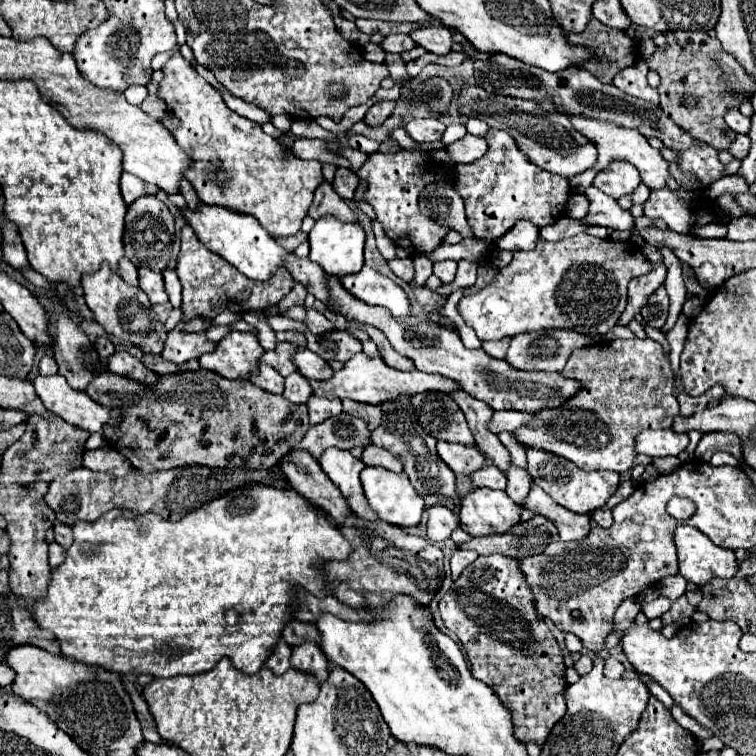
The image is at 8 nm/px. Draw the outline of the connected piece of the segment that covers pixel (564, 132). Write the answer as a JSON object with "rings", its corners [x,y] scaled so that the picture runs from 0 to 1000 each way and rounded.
{"rings":[[[612,112],[604,128],[604,147],[615,155],[634,155],[652,171],[668,171],[671,176],[676,176],[694,208],[700,208],[700,213],[726,229],[758,234],[782,224],[782,218],[790,213],[787,192],[776,181],[763,176],[747,152],[726,149],[708,134],[649,126],[631,112]]]}

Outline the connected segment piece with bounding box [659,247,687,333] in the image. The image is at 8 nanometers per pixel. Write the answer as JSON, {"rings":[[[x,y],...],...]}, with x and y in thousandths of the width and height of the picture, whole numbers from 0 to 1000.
{"rings":[[[874,327],[872,329],[877,335],[877,351],[882,353],[882,372],[880,372],[880,382],[885,388],[885,396],[888,396],[888,406],[885,406],[885,419],[880,425],[880,430],[874,433],[877,440],[888,438],[901,409],[903,409],[903,401],[906,401],[906,390],[909,390],[909,380],[906,380],[906,372],[903,372],[903,358],[901,358],[901,345],[893,340],[893,335],[888,335],[885,329]]]}

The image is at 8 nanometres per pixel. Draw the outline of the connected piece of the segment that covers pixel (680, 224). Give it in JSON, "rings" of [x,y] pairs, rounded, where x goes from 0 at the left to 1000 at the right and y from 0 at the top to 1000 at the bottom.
{"rings":[[[874,250],[874,253],[861,253],[861,261],[851,271],[851,284],[861,290],[877,290],[885,303],[896,308],[911,308],[914,306],[914,284],[919,276],[909,274],[906,269],[898,266],[898,258]]]}

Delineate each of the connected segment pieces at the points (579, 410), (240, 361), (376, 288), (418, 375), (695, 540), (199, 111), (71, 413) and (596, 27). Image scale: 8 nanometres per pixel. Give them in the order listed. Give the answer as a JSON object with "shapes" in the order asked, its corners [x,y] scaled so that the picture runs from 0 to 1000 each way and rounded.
{"shapes":[[[[813,448],[808,454],[787,454],[763,462],[742,496],[750,501],[763,501],[769,507],[769,517],[737,541],[716,541],[716,546],[708,546],[705,562],[692,562],[679,578],[694,594],[718,594],[724,599],[747,604],[766,620],[808,620],[816,626],[832,623],[843,604],[843,573],[851,567],[882,567],[890,562],[890,552],[898,549],[898,533],[890,525],[890,493],[885,475],[880,472],[874,456],[864,448]]],[[[306,438],[282,467],[266,470],[263,483],[298,501],[329,501],[343,488],[348,459],[335,440]]],[[[480,353],[475,361],[451,366],[454,380],[485,403],[504,403],[517,411],[520,419],[541,417],[538,388],[522,377],[515,366],[499,361],[491,353]]],[[[472,467],[467,470],[456,485],[451,491],[443,491],[443,496],[433,504],[409,504],[414,512],[414,522],[419,525],[433,525],[433,528],[464,528],[464,530],[475,530],[475,533],[488,533],[488,536],[504,536],[509,530],[522,530],[530,522],[552,522],[560,517],[583,517],[597,522],[599,515],[610,515],[610,509],[604,509],[604,504],[589,501],[583,496],[567,496],[560,493],[554,488],[549,491],[525,491],[515,483],[509,483],[509,478],[501,470],[483,470],[483,467]]],[[[898,694],[893,700],[893,721],[898,758],[922,776],[943,766],[967,766],[978,753],[970,729],[943,721],[943,716],[919,697]]],[[[239,73],[224,78],[216,89],[216,97],[218,102],[210,110],[208,126],[221,136],[221,147],[226,147],[237,160],[237,168],[229,173],[229,181],[255,213],[255,218],[245,224],[245,234],[261,253],[263,263],[274,271],[292,271],[313,282],[335,284],[348,298],[348,303],[353,303],[364,313],[390,311],[398,303],[401,287],[406,284],[406,276],[414,266],[414,253],[427,242],[425,216],[401,213],[390,208],[385,197],[372,192],[366,184],[351,179],[345,173],[345,165],[308,149],[298,139],[292,123],[284,120],[253,86],[247,86]]],[[[52,496],[46,504],[46,517],[54,525],[57,536],[81,552],[83,557],[112,567],[118,573],[134,573],[139,562],[157,562],[160,544],[157,541],[139,541],[136,536],[123,533],[110,517],[94,515],[83,496],[57,499]]],[[[782,25],[776,38],[766,46],[750,44],[750,52],[758,60],[774,60],[790,70],[784,81],[771,83],[769,89],[784,97],[795,110],[808,110],[821,91],[843,83],[845,78],[845,65],[837,52],[790,25]]]]}

